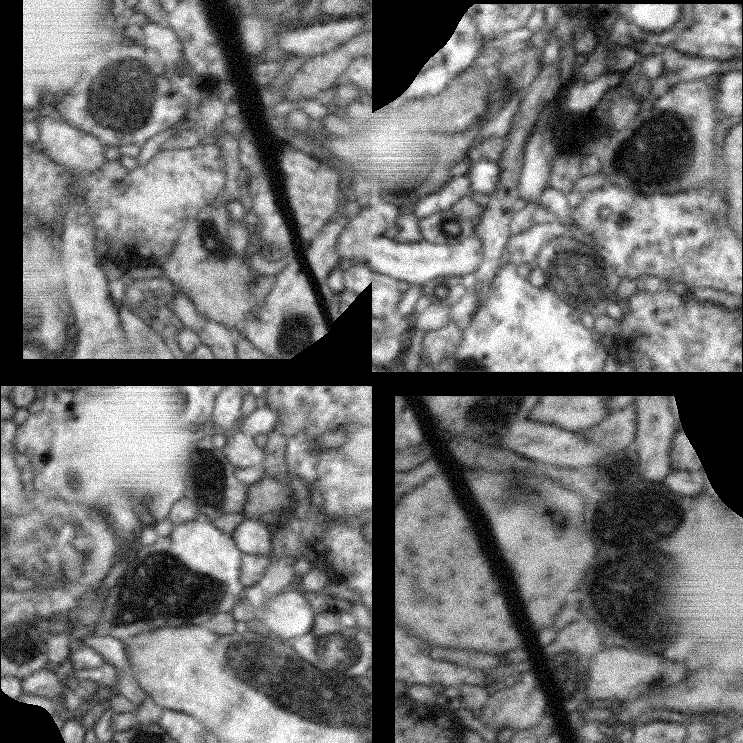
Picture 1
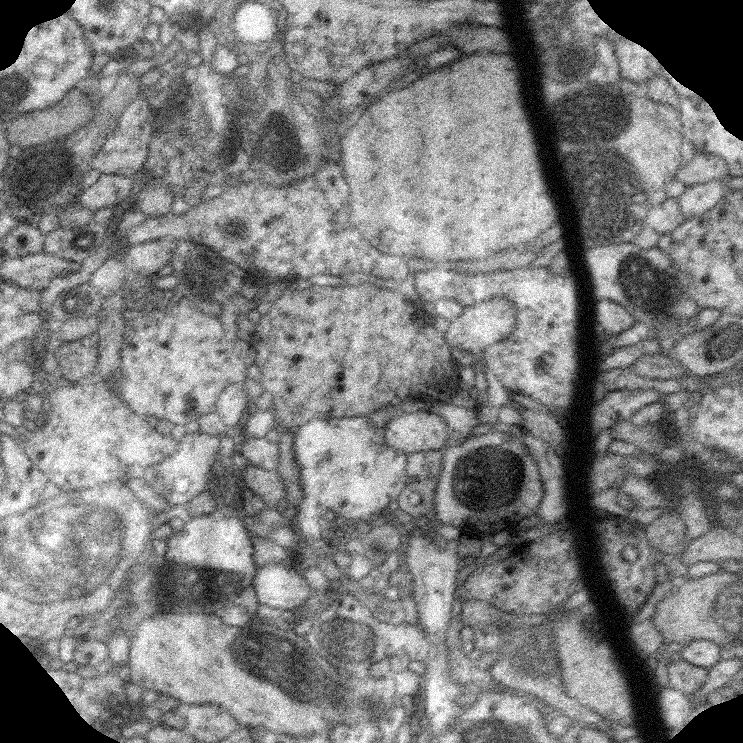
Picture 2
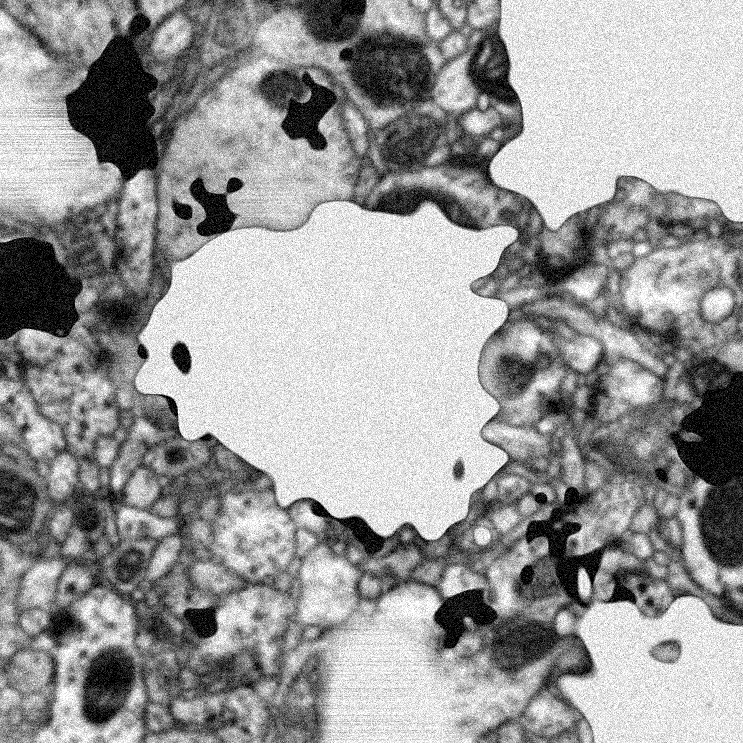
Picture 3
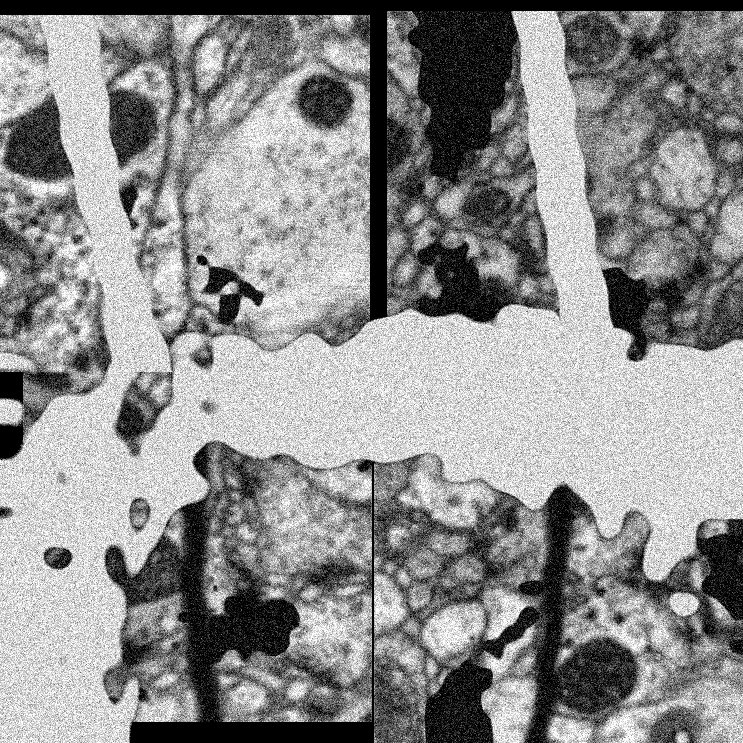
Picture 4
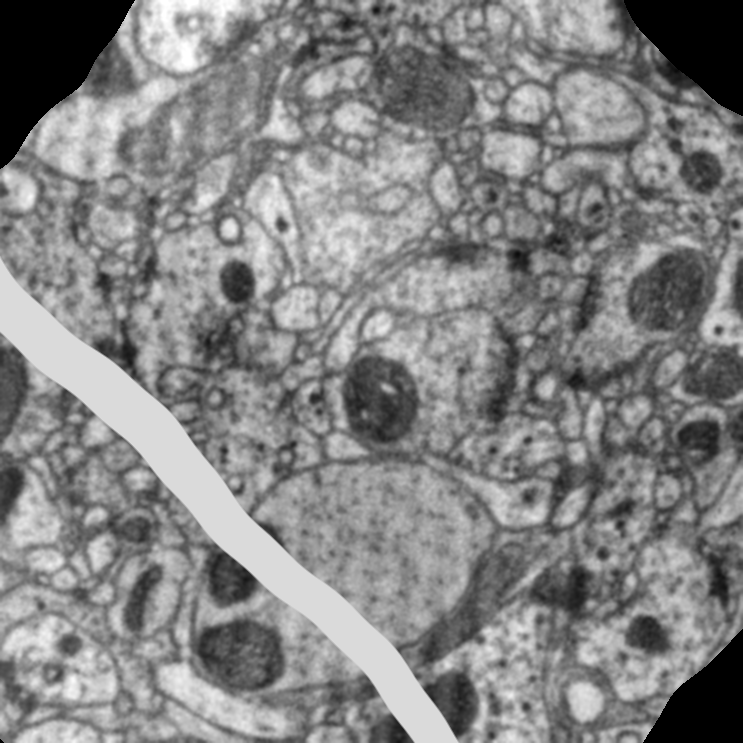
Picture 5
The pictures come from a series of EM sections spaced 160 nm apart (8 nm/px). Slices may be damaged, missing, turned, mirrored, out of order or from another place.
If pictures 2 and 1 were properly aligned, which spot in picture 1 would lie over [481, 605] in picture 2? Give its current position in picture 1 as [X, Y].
[123, 220]

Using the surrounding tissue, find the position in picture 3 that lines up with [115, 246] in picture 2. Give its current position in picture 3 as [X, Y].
[110, 502]

